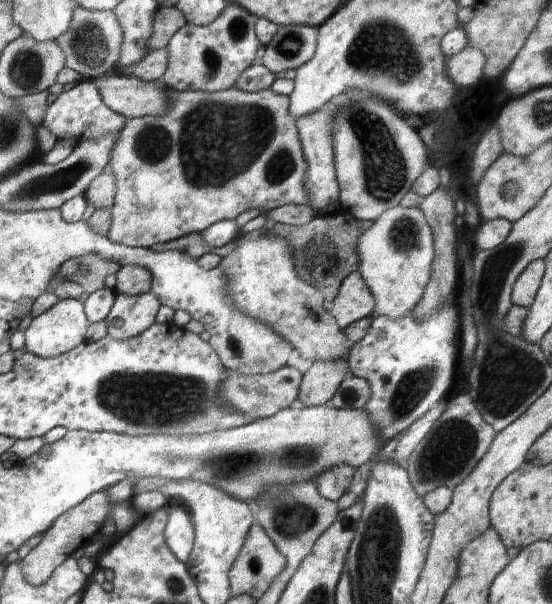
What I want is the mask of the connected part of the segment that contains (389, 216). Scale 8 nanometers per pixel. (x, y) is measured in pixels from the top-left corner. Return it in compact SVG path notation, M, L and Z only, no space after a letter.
M418 204L391 207L382 219L372 223L373 226L361 235L357 243L361 258L359 272L376 303L372 317L382 315L388 319L400 319L410 314L421 301L432 277L433 259L436 257L433 230Z

